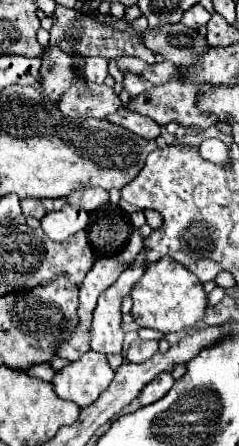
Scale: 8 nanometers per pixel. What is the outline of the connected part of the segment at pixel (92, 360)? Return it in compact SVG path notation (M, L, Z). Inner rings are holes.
M89 350L79 360L61 368L53 378L53 384L59 398L73 400L79 406L89 406L109 386L113 376L115 372L111 370L105 354Z

